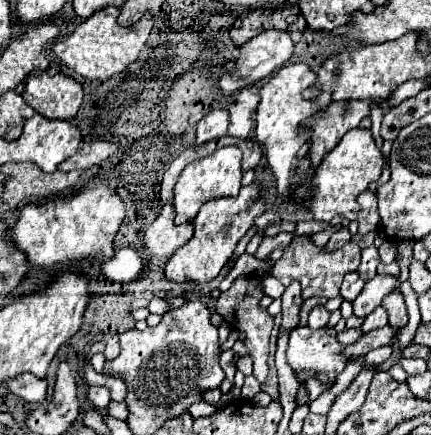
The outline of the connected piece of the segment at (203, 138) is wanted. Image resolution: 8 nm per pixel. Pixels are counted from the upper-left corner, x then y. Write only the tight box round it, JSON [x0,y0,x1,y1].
[197,109,229,145]

